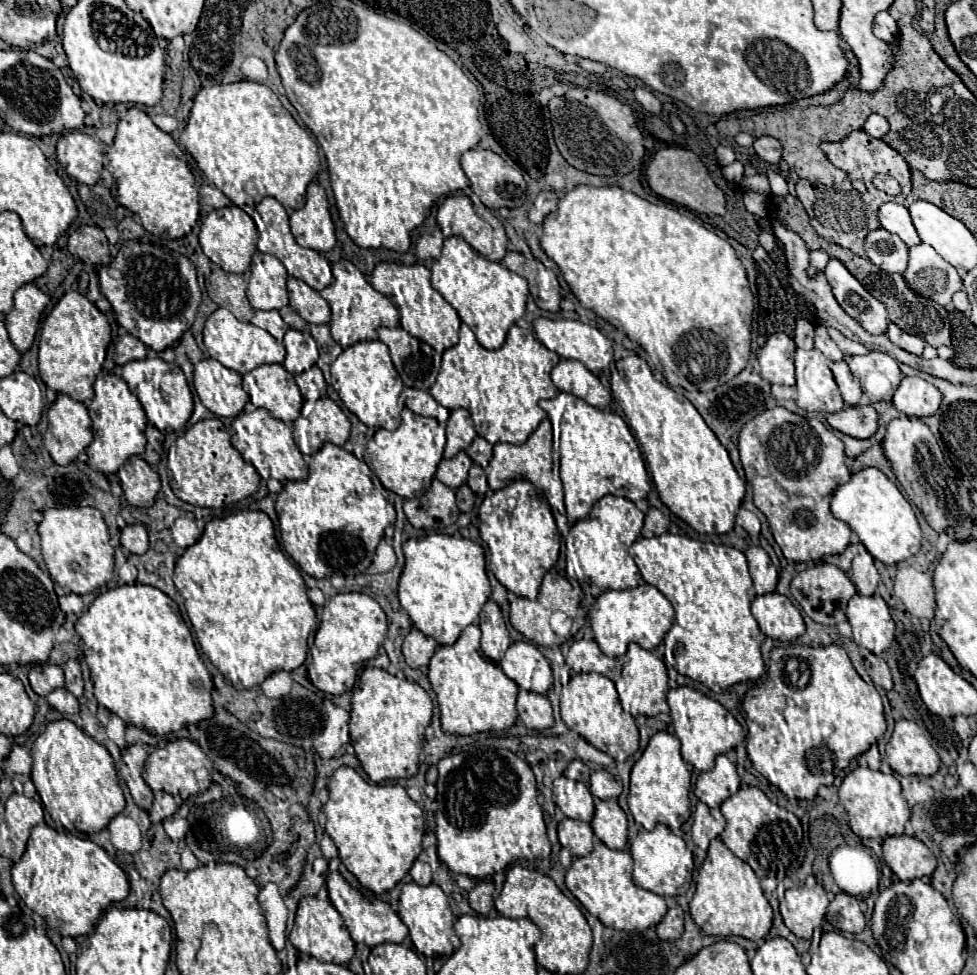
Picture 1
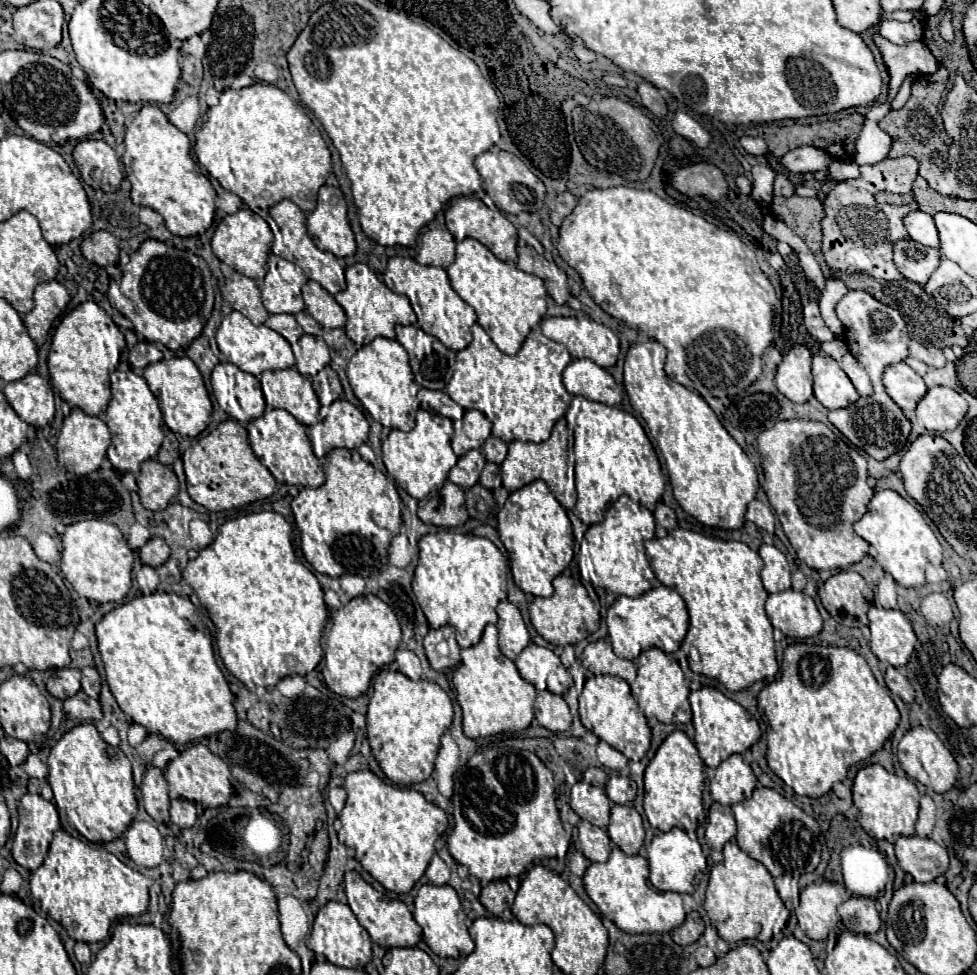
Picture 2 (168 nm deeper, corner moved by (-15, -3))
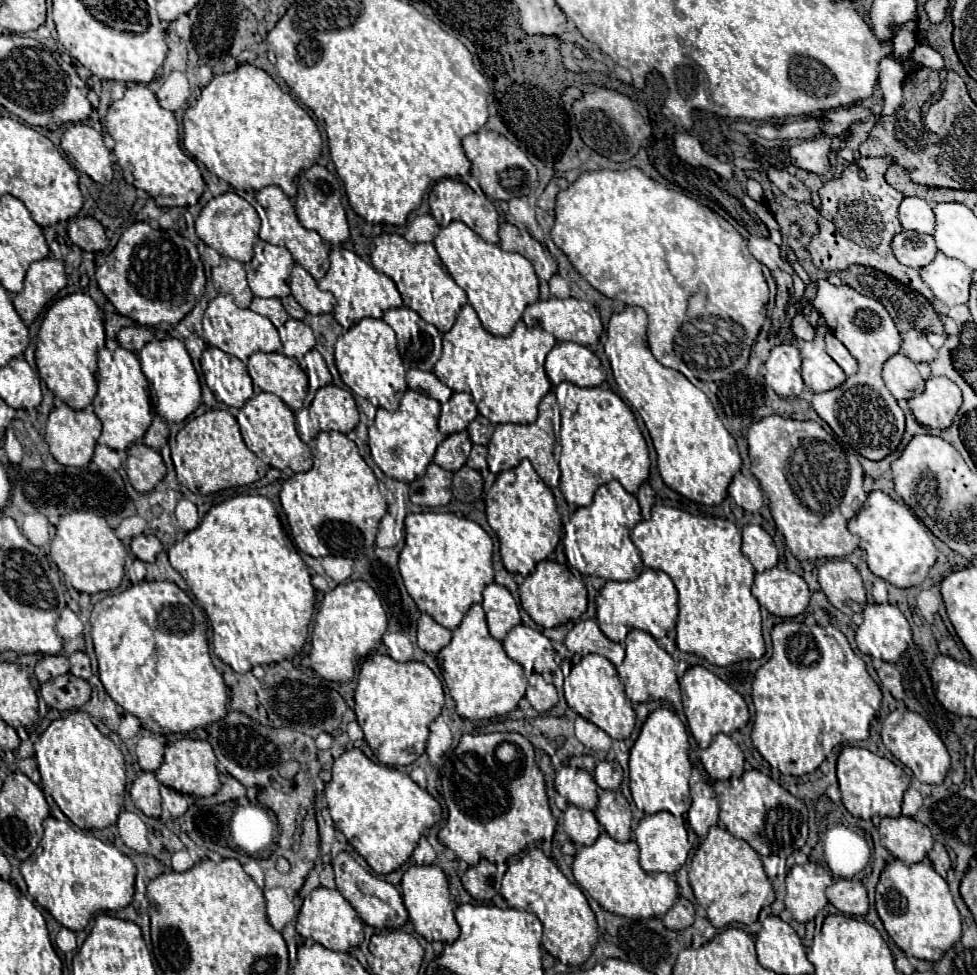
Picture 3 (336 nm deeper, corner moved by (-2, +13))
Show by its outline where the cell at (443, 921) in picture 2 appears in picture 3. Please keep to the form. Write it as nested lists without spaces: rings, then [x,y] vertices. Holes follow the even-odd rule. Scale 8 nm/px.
[[[435,864],[431,866],[411,866],[401,880],[401,896],[405,902],[405,908],[409,912],[409,920],[415,926],[415,932],[423,936],[425,940],[433,942],[439,940],[443,944],[451,944],[459,938],[459,926],[453,916],[453,904],[449,894],[449,884],[443,874],[443,870]]]

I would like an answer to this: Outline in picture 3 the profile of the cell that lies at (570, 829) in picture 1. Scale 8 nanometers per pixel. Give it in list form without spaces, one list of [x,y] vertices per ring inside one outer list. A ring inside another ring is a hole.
[[[569,806],[565,810],[565,816],[563,816],[563,828],[567,832],[567,836],[579,844],[579,846],[589,846],[597,840],[597,836],[601,834],[601,824],[597,822],[595,814],[593,812],[587,812],[587,810],[581,810],[581,808],[575,808],[575,806]]]

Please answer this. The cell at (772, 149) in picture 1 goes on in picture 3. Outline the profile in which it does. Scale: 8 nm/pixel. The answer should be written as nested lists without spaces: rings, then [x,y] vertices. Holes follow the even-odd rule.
[[[823,134],[815,140],[803,140],[789,150],[791,160],[797,168],[803,168],[807,172],[813,172],[817,176],[823,176],[829,172],[829,154],[831,154],[831,140]]]

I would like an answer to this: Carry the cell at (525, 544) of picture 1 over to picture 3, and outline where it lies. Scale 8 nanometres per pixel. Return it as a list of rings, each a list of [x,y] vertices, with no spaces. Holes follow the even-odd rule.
[[[523,460],[517,468],[505,470],[497,476],[495,484],[485,496],[485,506],[487,522],[499,536],[501,558],[509,572],[519,572],[521,576],[531,574],[535,564],[545,560],[559,544],[561,518],[553,492],[539,478],[529,460]]]

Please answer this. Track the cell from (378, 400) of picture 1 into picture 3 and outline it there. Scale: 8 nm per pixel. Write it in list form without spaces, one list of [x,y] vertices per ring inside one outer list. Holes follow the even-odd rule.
[[[363,318],[345,334],[339,336],[335,344],[335,364],[343,382],[361,398],[369,400],[375,408],[385,408],[395,412],[407,390],[405,368],[397,352],[395,332],[389,324],[377,318]]]

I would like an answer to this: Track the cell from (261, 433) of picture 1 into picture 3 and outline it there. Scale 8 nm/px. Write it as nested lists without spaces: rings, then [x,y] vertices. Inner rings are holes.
[[[261,392],[253,396],[243,408],[237,412],[237,422],[241,426],[243,440],[251,452],[255,452],[265,464],[272,468],[291,468],[293,472],[307,472],[313,466],[309,446],[299,438],[295,430],[293,412],[279,400],[275,394]]]

